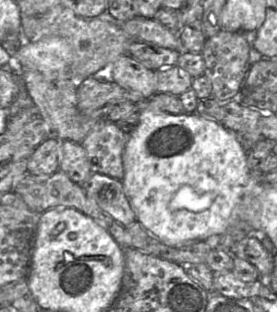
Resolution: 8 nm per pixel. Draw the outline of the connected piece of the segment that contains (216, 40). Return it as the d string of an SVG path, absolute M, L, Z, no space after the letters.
M221 29L206 40L201 52L205 61L205 75L212 85L212 97L219 103L239 100L242 85L251 68L250 52L255 41L254 33L231 32Z

